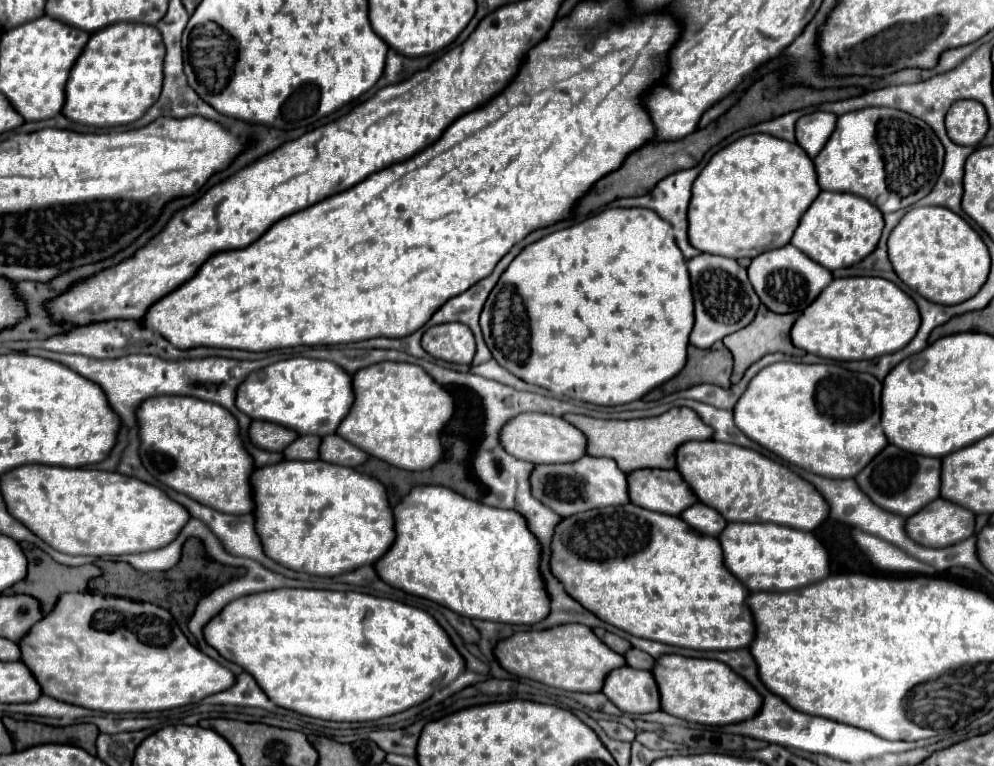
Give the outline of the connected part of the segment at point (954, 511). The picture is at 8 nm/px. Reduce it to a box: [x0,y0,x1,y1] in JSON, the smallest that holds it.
[906,497,974,547]

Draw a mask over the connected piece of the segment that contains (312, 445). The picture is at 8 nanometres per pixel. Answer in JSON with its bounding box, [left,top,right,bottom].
[284,435,320,459]

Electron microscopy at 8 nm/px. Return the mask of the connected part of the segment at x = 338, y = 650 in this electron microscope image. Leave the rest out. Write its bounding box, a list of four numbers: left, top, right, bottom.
[202,587,466,721]

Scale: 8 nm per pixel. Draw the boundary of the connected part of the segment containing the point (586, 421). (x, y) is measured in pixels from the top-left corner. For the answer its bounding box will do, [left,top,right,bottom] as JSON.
[564,407,712,473]

